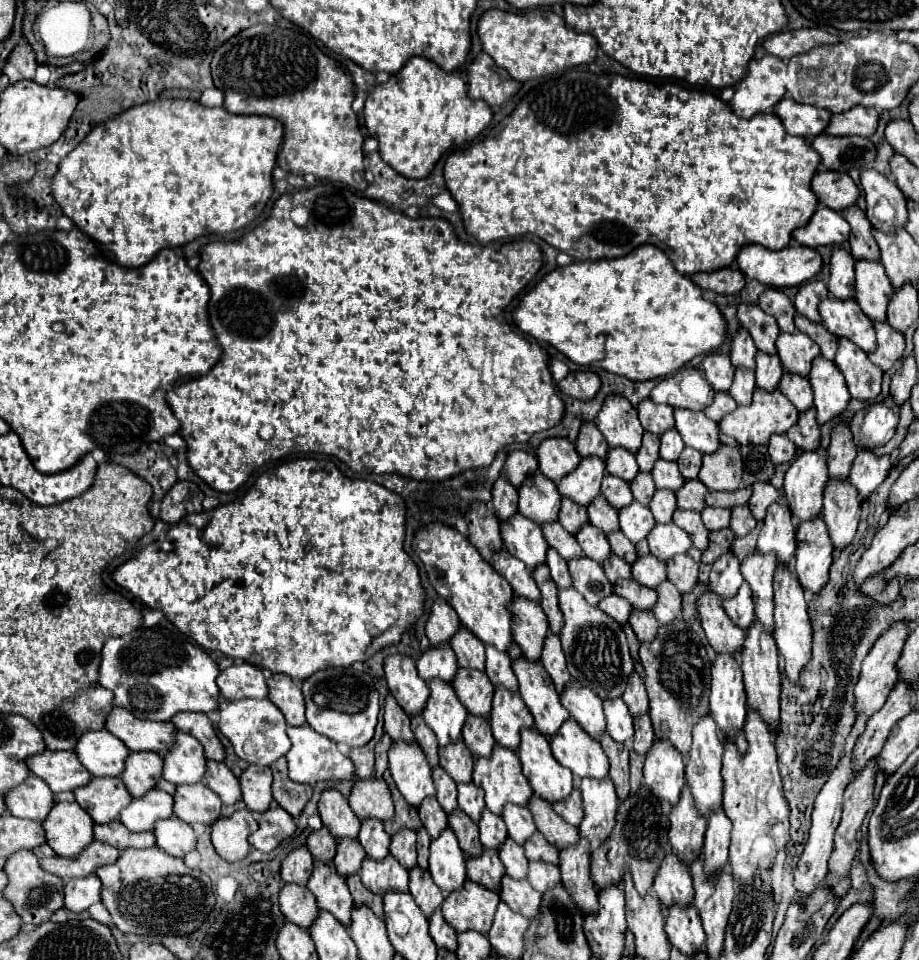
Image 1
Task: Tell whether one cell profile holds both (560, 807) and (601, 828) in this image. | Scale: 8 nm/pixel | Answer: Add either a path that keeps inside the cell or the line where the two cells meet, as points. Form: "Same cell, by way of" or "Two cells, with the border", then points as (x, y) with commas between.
Two cells, with the border (578, 783), (579, 789), (581, 790), (582, 806), (584, 813), (582, 823), (579, 825), (578, 828)

